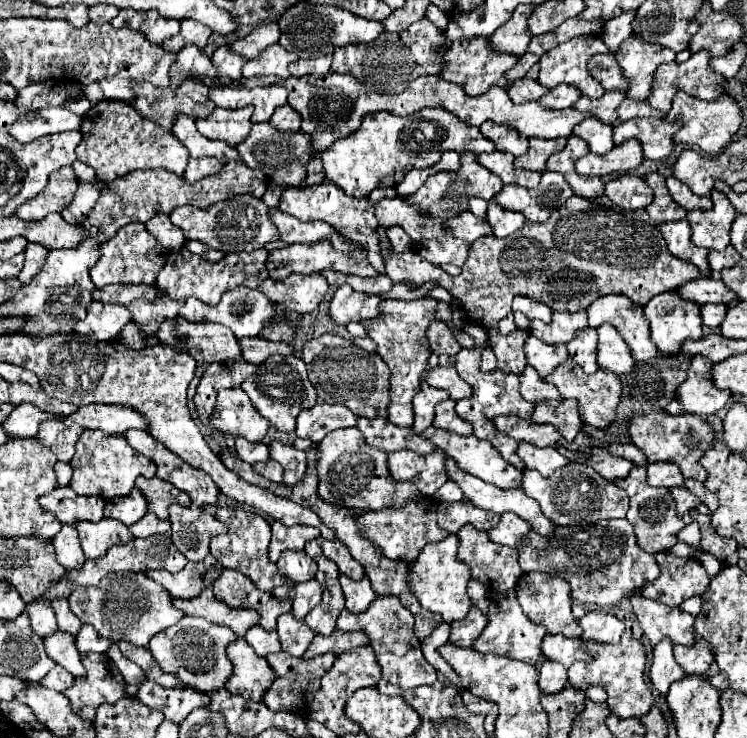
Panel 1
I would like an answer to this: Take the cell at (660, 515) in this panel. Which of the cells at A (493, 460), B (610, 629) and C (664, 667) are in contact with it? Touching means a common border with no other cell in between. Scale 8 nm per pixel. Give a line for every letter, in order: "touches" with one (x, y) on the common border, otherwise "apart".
A: apart
B: apart
C: apart

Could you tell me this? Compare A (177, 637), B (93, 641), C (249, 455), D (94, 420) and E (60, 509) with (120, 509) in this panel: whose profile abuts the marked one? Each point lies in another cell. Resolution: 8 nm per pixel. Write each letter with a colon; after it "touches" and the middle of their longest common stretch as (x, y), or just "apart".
A: apart
B: apart
C: apart
D: apart
E: touches (103, 508)

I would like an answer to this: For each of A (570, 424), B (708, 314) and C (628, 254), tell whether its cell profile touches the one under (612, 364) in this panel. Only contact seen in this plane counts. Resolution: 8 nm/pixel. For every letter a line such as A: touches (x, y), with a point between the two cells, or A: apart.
A: apart
B: apart
C: apart

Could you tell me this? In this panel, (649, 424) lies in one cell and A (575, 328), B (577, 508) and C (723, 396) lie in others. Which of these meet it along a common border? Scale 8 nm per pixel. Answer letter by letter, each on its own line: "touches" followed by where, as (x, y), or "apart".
A: apart
B: apart
C: touches (697, 414)

